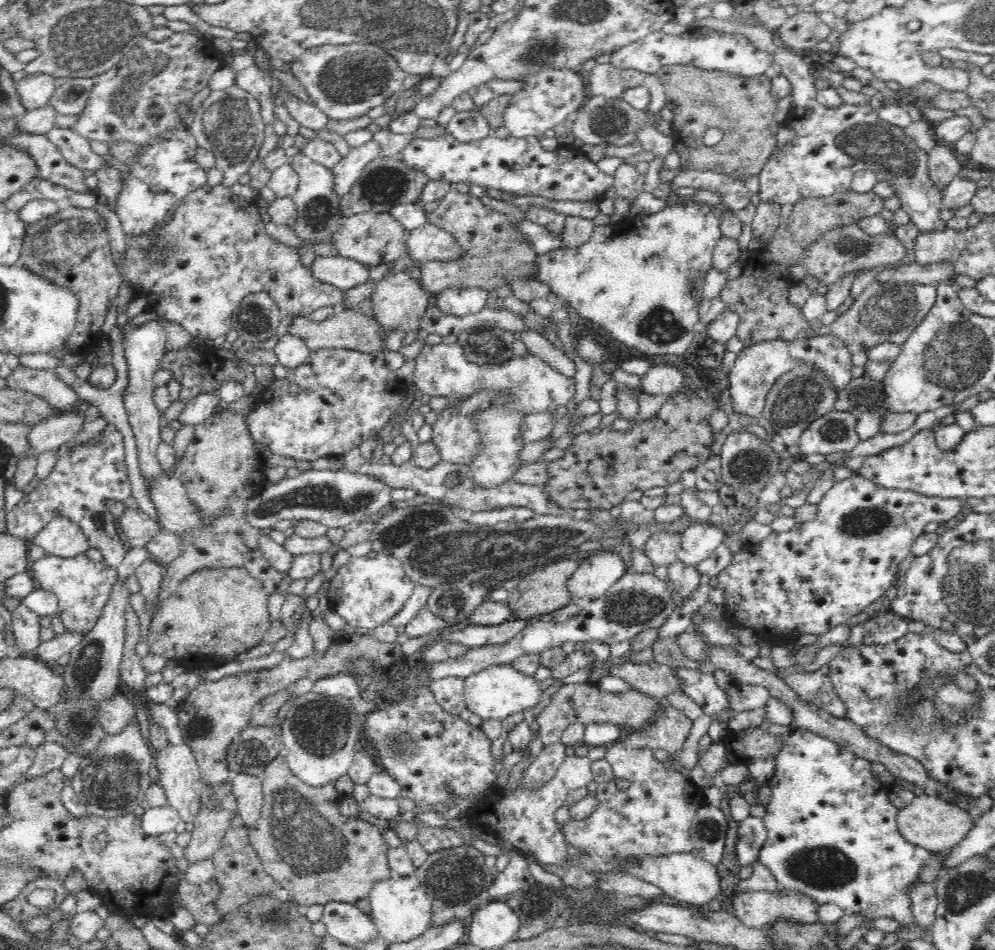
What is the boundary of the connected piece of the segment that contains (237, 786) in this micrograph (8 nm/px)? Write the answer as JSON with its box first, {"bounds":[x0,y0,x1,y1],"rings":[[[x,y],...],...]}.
{"bounds":[232,775,263,827],"rings":[[[232,775],[233,792],[237,799],[238,814],[244,824],[251,827],[261,816],[263,808],[263,782],[256,775]]]}

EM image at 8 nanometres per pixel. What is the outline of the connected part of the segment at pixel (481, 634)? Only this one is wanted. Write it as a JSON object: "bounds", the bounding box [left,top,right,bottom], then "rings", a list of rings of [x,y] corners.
{"bounds":[445,618,533,647],"rings":[[[513,618],[506,622],[490,625],[476,626],[468,624],[463,630],[456,630],[445,634],[446,641],[456,641],[467,647],[484,647],[490,645],[506,644],[514,636],[520,634],[533,620]]]}

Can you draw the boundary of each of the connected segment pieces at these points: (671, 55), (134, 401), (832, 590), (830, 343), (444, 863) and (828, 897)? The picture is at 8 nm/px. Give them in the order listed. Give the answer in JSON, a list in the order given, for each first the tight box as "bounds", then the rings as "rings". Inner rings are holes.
[{"bounds":[610,27,772,77],"rings":[[[695,27],[680,35],[670,35],[658,31],[646,35],[643,39],[631,42],[612,53],[610,58],[612,66],[621,70],[633,69],[646,74],[656,74],[664,65],[692,65],[704,71],[723,71],[738,77],[760,77],[772,73],[772,57],[766,50],[759,50],[754,44],[742,34],[730,34],[717,30],[708,30],[706,27]]]},{"bounds":[123,320,167,479],"rings":[[[159,320],[146,322],[137,328],[131,329],[124,336],[123,353],[127,362],[128,382],[124,388],[123,403],[128,415],[135,443],[137,444],[139,467],[148,479],[153,479],[161,470],[156,458],[157,446],[160,444],[160,416],[162,413],[154,403],[154,390],[157,388],[153,382],[166,350],[167,332],[164,331]]]},{"bounds":[716,472,979,643],"rings":[[[852,472],[851,475],[848,475],[841,481],[834,481],[830,490],[828,490],[819,503],[816,504],[817,513],[815,514],[815,520],[806,523],[796,523],[792,531],[781,533],[772,531],[767,538],[759,543],[751,543],[750,546],[746,546],[744,550],[734,553],[732,564],[727,566],[722,572],[719,572],[717,576],[718,585],[716,587],[721,589],[724,594],[723,604],[725,609],[723,616],[725,620],[731,622],[733,626],[738,626],[738,628],[751,628],[759,640],[766,643],[794,642],[803,634],[820,636],[830,627],[848,622],[855,614],[862,612],[867,606],[870,606],[870,604],[876,602],[881,597],[885,598],[884,594],[886,594],[886,590],[894,585],[894,576],[898,570],[898,566],[904,562],[906,556],[910,556],[911,546],[921,534],[924,534],[924,529],[930,522],[943,525],[954,516],[962,517],[964,515],[964,508],[966,508],[966,506],[974,506],[978,501],[979,499],[974,497],[967,499],[929,497],[918,494],[913,490],[886,488],[872,482],[870,479],[864,478],[859,472]]]},{"bounds":[728,333,853,417],"rings":[[[832,333],[810,336],[810,338],[795,338],[791,341],[772,339],[745,347],[738,353],[737,359],[728,374],[732,408],[738,413],[760,417],[770,388],[782,374],[790,372],[791,368],[798,363],[809,362],[809,366],[816,367],[820,372],[825,372],[835,383],[837,390],[842,392],[842,388],[853,378],[851,373],[853,355],[848,349],[848,345]]]},{"bounds":[414,844,494,926],"rings":[[[462,844],[429,854],[426,862],[414,874],[431,902],[433,916],[430,926],[452,919],[468,920],[476,909],[492,901],[489,888],[494,877],[485,866],[484,854],[474,846]]]},{"bounds":[759,727,931,925],"rings":[[[798,727],[792,729],[788,742],[783,745],[781,752],[777,755],[774,776],[768,785],[772,791],[772,799],[764,806],[766,814],[762,819],[767,830],[767,839],[759,853],[759,863],[771,871],[779,885],[802,891],[802,893],[806,893],[814,898],[819,905],[834,903],[846,912],[862,913],[861,915],[865,916],[866,919],[890,916],[902,925],[914,924],[914,910],[911,908],[911,898],[909,897],[908,888],[912,886],[913,880],[916,878],[920,868],[924,866],[924,862],[930,858],[931,853],[919,846],[914,846],[906,842],[906,839],[900,836],[897,827],[897,812],[899,808],[896,808],[896,805],[892,806],[890,804],[890,808],[870,808],[868,806],[870,800],[878,798],[876,794],[878,794],[878,790],[883,786],[875,778],[871,766],[872,762],[870,760],[857,756],[848,747],[840,746],[806,728]]]}]

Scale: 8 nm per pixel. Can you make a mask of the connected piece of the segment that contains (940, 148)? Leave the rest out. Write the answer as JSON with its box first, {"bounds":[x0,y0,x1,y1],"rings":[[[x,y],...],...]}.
{"bounds":[928,143,963,193],"rings":[[[938,143],[928,153],[928,174],[941,193],[950,182],[956,179],[963,167],[957,159],[957,154],[949,146]]]}

